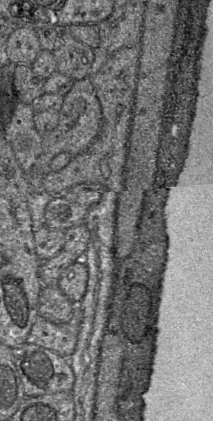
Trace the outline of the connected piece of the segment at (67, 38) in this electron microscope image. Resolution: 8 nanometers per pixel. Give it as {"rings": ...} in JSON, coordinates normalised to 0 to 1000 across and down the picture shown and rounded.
{"rings":[[[272,71],[268,105],[244,121],[263,169],[347,192],[423,181],[423,162],[441,140],[437,116],[352,93],[315,71]]]}

